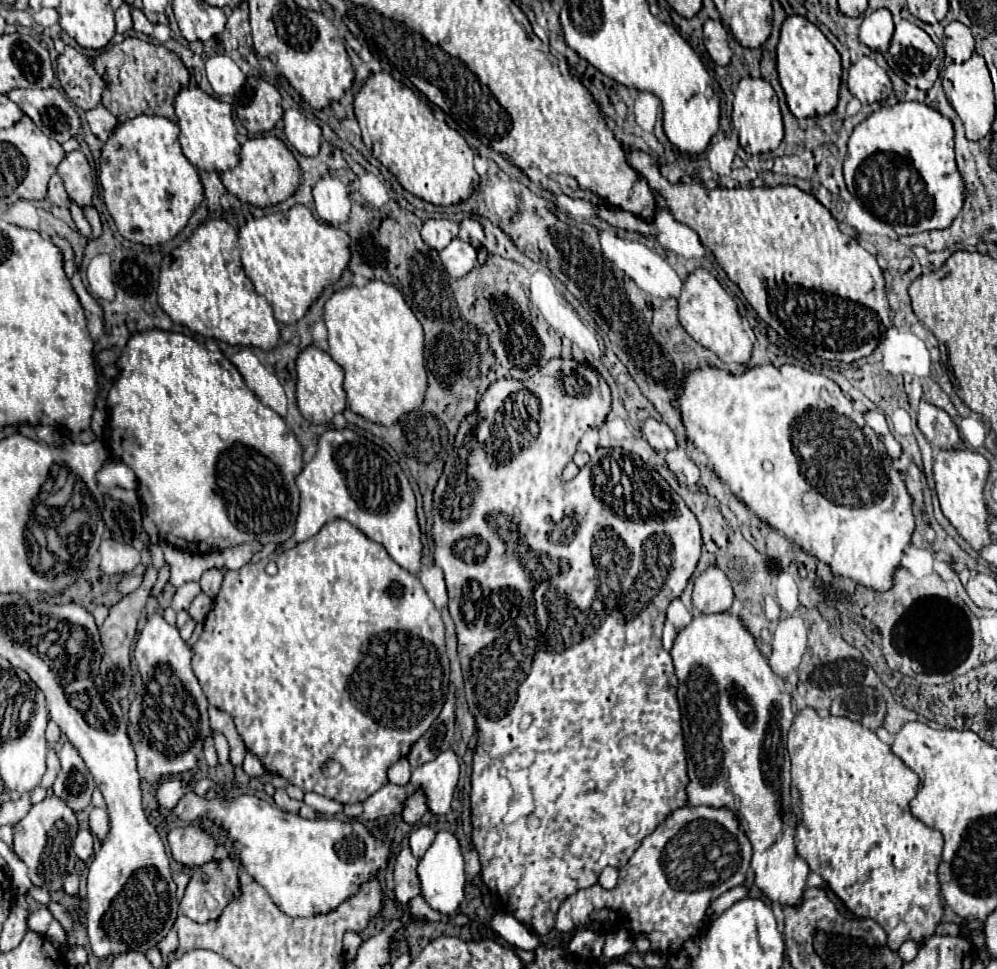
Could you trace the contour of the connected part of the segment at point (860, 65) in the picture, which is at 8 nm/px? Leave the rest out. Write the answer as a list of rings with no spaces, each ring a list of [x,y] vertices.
[[[861,57],[849,67],[847,87],[863,103],[885,101],[891,95],[891,79],[873,59]]]

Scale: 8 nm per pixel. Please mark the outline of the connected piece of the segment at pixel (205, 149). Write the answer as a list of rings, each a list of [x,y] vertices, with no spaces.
[[[185,87],[179,91],[175,99],[175,113],[179,119],[179,143],[183,155],[199,169],[199,171],[213,171],[225,173],[239,163],[241,145],[237,141],[237,127],[233,123],[233,109],[231,105],[203,93],[199,87]]]

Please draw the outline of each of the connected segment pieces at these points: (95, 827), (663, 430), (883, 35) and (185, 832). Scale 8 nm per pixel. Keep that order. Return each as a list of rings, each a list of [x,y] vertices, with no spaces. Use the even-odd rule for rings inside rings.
[[[93,809],[89,815],[89,825],[91,825],[91,833],[97,835],[97,839],[105,839],[107,831],[109,831],[109,821],[107,821],[107,811],[105,809]]]
[[[647,419],[647,421],[645,421],[645,427],[643,427],[643,435],[645,435],[647,443],[649,443],[655,451],[659,451],[659,453],[667,453],[667,451],[671,451],[671,449],[677,447],[673,431],[671,431],[665,423],[661,423],[661,421]]]
[[[877,9],[863,19],[859,41],[865,43],[871,51],[885,53],[889,49],[889,41],[893,35],[893,19],[887,9]]]
[[[197,823],[171,829],[167,835],[167,841],[173,857],[187,867],[197,867],[211,861],[217,849],[213,833],[199,827]]]

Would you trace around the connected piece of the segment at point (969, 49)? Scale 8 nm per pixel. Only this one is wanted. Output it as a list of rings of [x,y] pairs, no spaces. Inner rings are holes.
[[[953,21],[945,27],[943,33],[943,49],[945,53],[953,59],[953,61],[967,61],[973,55],[973,47],[975,47],[975,39],[969,31],[969,27],[965,27],[959,21]]]

